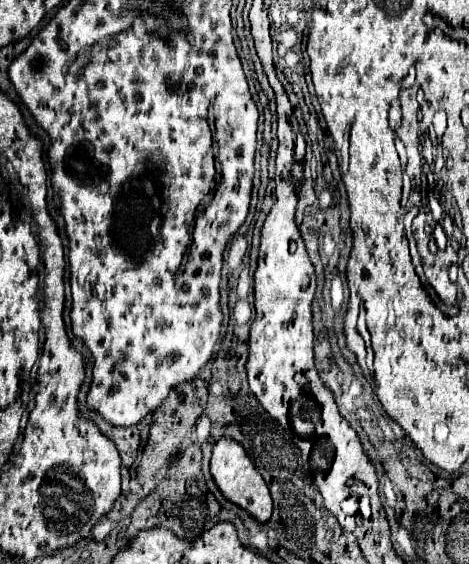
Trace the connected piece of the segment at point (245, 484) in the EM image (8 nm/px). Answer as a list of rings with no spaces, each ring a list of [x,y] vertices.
[[[228,437],[228,439],[220,439],[214,445],[212,461],[210,461],[210,473],[212,473],[218,489],[222,491],[222,495],[228,501],[246,509],[260,523],[266,523],[270,519],[270,515],[272,515],[272,497],[270,497],[268,485],[264,483],[264,479],[260,477],[260,473],[256,471],[254,463],[252,463],[252,459],[248,457],[248,453],[244,453],[244,447],[238,441],[232,441]]]

